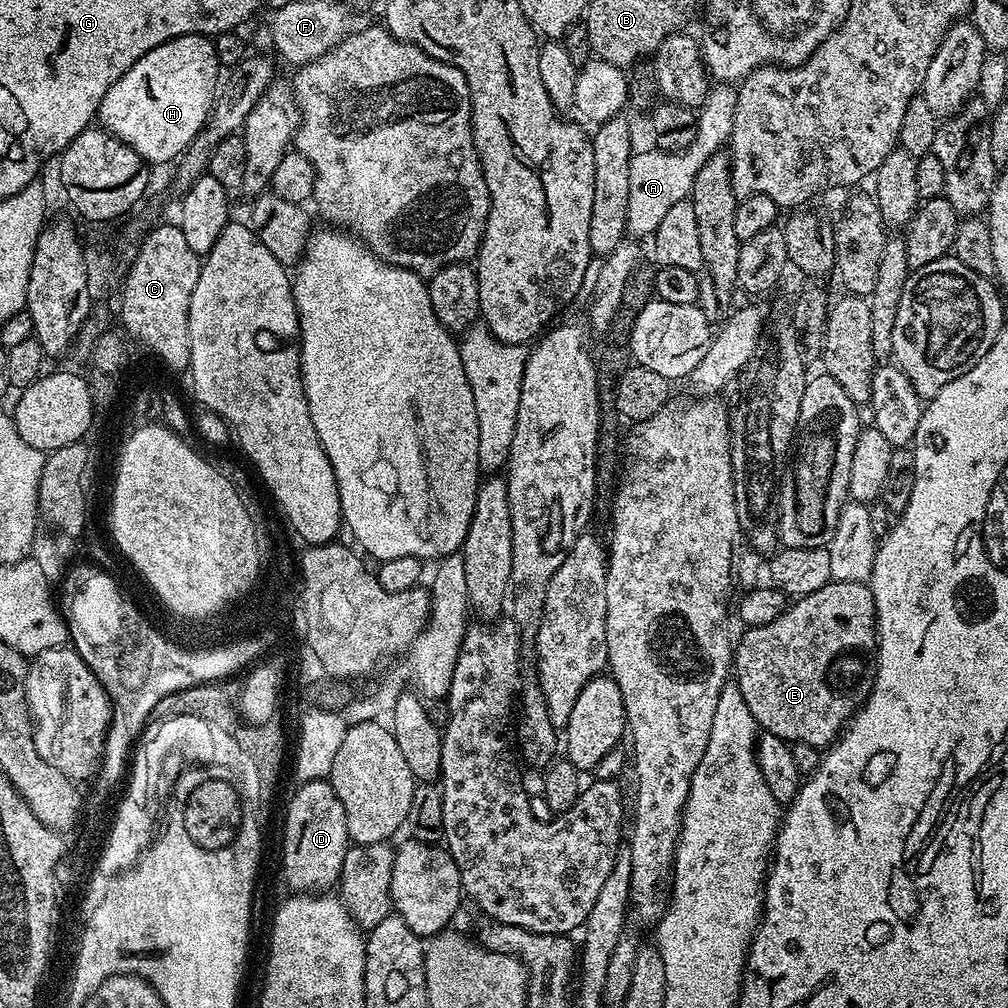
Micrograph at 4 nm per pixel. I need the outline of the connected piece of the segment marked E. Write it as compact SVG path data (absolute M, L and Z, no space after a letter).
M833 580L831 584L822 586L822 590L814 590L814 594L793 599L783 614L774 618L774 622L763 624L757 628L749 627L744 637L737 639L734 644L734 682L742 690L742 698L746 698L746 706L750 706L750 714L754 714L757 725L764 732L774 734L778 738L787 740L793 745L809 744L824 750L836 743L838 737L845 731L846 725L855 717L858 709L867 700L872 690L874 679L874 665L878 651L878 637L876 634L876 606L872 597L872 589L867 583L842 582Z

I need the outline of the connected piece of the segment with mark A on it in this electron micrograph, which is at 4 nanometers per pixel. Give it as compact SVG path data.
M720 82L709 91L704 107L698 112L696 140L683 152L637 151L630 162L630 202L626 206L628 232L633 237L651 237L658 230L662 218L676 202L689 199L696 175L715 152L721 151L731 141L736 109L736 88L731 83Z

